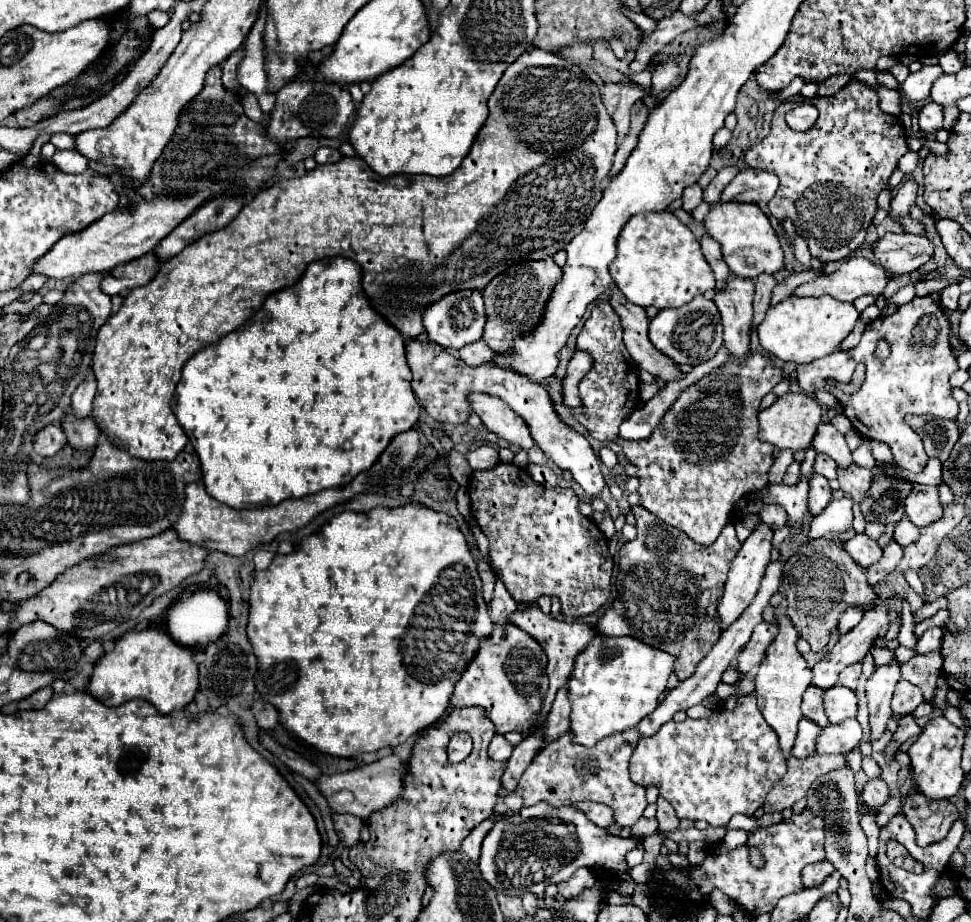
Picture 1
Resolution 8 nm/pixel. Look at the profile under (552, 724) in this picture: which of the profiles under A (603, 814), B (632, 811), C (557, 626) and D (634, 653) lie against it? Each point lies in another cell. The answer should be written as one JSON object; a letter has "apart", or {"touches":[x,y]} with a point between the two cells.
{"A":"apart","B":{"touches":[557,737]},"C":{"touches":[553,701]},"D":{"touches":[570,706]}}

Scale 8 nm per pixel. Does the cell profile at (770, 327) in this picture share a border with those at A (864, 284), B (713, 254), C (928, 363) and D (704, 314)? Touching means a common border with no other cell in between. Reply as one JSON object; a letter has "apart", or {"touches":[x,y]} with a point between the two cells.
{"A":{"touches":[823,295]},"B":"apart","C":{"touches":[818,358]},"D":"apart"}

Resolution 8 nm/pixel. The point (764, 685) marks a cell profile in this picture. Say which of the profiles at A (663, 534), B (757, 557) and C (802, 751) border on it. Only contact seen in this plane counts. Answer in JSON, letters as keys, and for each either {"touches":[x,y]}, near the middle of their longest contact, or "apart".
{"A":"apart","B":"apart","C":{"touches":[795,736]}}

